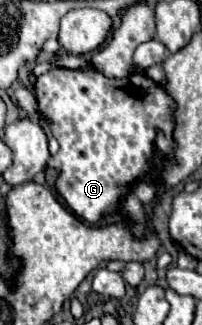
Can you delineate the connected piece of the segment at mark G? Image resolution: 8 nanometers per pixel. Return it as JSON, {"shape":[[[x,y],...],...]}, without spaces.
{"shape":[[[94,67],[88,69],[50,69],[48,73],[36,77],[34,91],[36,91],[36,111],[48,123],[50,133],[58,139],[60,151],[48,161],[48,167],[58,171],[56,191],[68,205],[68,209],[84,219],[86,223],[94,225],[102,219],[102,215],[112,215],[118,209],[118,203],[126,199],[130,185],[148,173],[154,149],[156,149],[156,131],[164,131],[164,135],[172,141],[174,135],[174,111],[176,101],[152,79],[146,79],[146,85],[140,87],[140,75],[134,73],[134,89],[120,87],[114,79],[108,79],[104,73],[96,71]]]}

